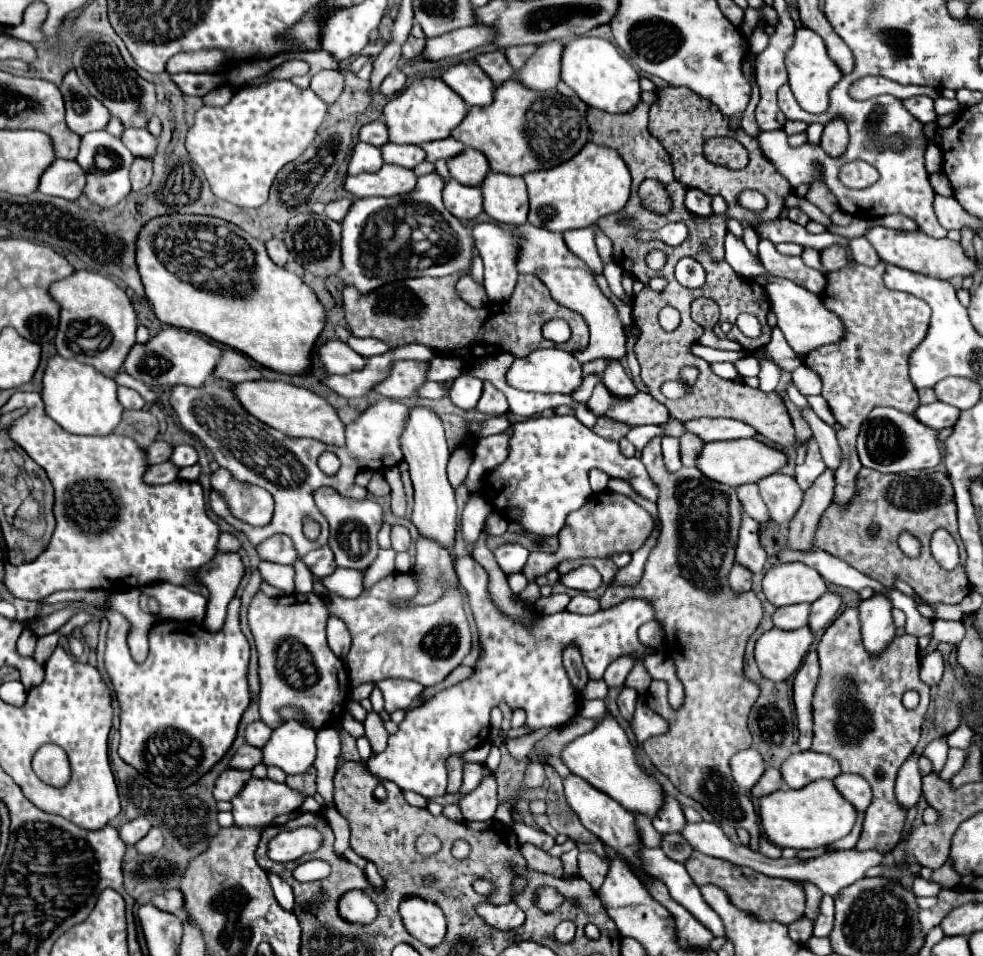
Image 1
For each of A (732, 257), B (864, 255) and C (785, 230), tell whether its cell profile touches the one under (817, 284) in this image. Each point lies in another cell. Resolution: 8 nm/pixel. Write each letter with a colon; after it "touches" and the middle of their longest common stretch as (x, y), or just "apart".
A: touches (763, 268)
B: apart
C: touches (769, 240)

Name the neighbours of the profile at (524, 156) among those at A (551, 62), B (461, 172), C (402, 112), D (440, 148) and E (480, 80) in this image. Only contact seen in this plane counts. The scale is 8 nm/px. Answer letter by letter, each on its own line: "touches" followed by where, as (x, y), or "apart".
A: touches (532, 88)
B: touches (482, 153)
C: touches (460, 122)
D: touches (458, 140)
E: touches (488, 104)

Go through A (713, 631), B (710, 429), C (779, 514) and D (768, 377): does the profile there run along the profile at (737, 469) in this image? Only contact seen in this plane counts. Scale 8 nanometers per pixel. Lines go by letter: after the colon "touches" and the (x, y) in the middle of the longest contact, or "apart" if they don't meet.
A: touches (713, 479)
B: touches (731, 439)
C: touches (767, 475)
D: apart

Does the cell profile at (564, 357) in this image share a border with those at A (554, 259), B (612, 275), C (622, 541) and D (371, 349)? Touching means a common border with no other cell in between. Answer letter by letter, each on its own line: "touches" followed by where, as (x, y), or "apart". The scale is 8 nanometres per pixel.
A: touches (575, 358)
B: apart
C: apart
D: apart

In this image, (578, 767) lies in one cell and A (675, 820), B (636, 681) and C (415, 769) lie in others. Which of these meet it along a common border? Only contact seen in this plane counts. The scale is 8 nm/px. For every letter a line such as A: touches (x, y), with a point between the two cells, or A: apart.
A: touches (660, 808)
B: apart
C: touches (579, 706)

